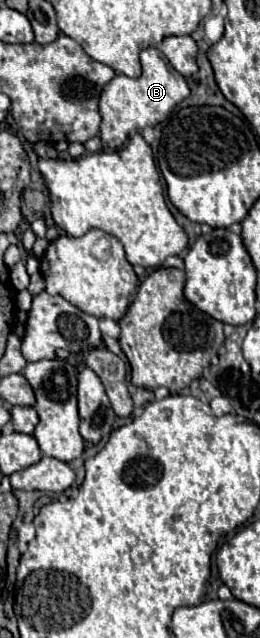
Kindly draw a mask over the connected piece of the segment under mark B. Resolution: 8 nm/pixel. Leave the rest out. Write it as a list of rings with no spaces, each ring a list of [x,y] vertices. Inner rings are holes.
[[[155,47],[143,49],[140,60],[142,60],[141,77],[131,79],[127,75],[115,75],[103,87],[101,97],[99,97],[99,115],[101,115],[99,137],[111,149],[121,147],[133,131],[153,127],[159,121],[166,120],[173,111],[173,107],[189,95],[189,87],[185,79],[171,67],[167,57],[163,57],[159,49]]]

